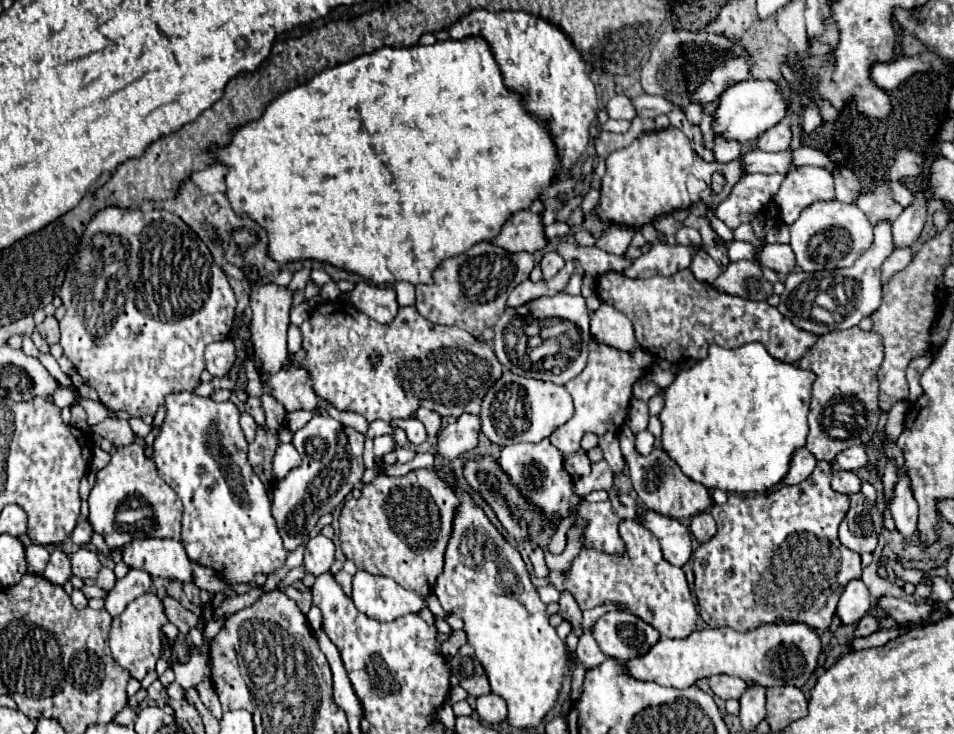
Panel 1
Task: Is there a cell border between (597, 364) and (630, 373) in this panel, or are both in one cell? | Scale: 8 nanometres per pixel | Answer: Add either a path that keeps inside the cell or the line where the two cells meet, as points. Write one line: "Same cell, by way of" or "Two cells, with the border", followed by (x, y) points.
Same cell, by way of (614, 376)

